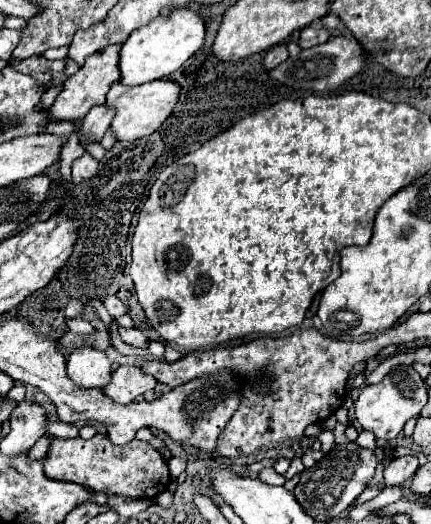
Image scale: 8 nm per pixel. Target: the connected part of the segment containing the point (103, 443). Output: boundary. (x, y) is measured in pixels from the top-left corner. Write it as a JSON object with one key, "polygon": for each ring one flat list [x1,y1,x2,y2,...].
{"polygon":[[97,433,89,441,81,437,65,441,53,437,49,447,49,459,45,463,45,473,51,479,71,481,93,491,135,497,135,499,153,499,161,495,171,483,165,457,151,443,133,439,127,445,113,445,111,439,103,433]]}

